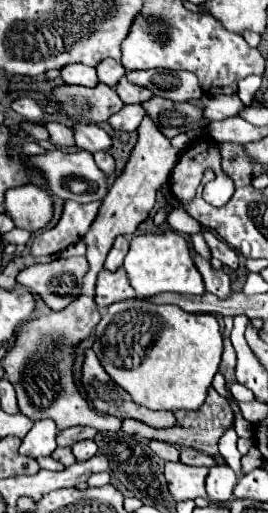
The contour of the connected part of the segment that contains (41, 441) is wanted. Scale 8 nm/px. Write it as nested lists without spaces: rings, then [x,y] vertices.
[[[41,419],[33,425],[33,429],[23,437],[21,441],[21,455],[27,457],[43,457],[43,455],[51,455],[55,445],[55,435],[57,435],[57,427],[51,419]]]

